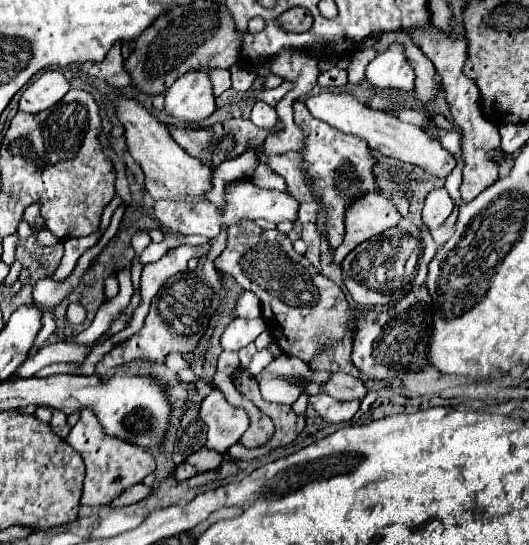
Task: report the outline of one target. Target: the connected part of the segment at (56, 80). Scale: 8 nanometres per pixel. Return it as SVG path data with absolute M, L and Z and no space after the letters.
M45 71L39 79L35 79L21 95L19 109L27 113L39 113L53 107L65 93L69 91L69 81L65 75L57 71Z

